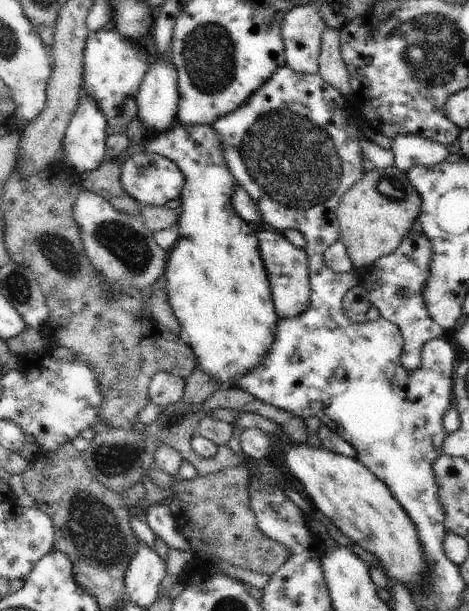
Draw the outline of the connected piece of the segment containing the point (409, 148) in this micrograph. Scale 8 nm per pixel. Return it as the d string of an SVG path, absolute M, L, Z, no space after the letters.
M406 134L393 139L392 149L395 166L407 172L412 166L431 166L444 162L448 157L446 145L424 136Z

